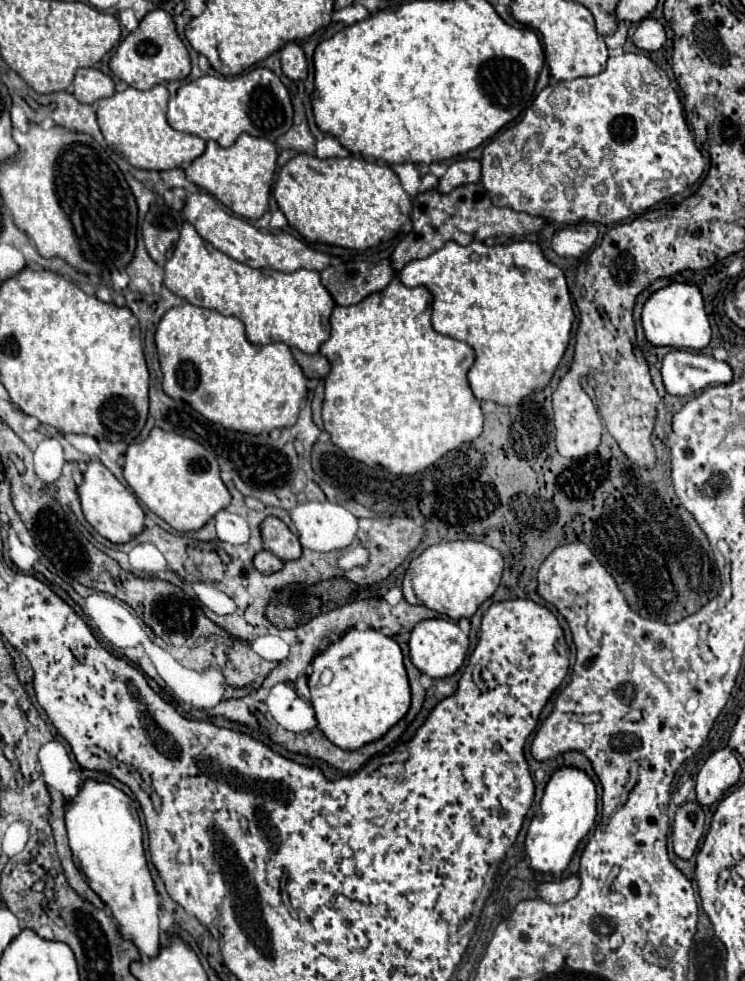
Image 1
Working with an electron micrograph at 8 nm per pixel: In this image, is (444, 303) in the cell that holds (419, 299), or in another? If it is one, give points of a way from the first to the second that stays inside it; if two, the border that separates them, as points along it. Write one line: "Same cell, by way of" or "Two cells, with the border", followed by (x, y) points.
Two cells, with the border (397, 276), (404, 286), (424, 287), (430, 292), (433, 298), (431, 323), (432, 328), (438, 334), (466, 342), (473, 350)

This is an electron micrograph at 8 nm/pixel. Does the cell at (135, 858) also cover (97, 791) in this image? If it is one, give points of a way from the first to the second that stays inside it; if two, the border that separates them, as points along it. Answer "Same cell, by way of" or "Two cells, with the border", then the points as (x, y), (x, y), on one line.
Same cell, by way of (130, 860), (87, 812)

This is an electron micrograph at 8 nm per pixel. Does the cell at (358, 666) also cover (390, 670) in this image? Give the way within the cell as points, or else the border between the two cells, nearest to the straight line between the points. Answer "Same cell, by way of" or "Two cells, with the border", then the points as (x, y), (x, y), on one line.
Same cell, by way of (374, 668)

